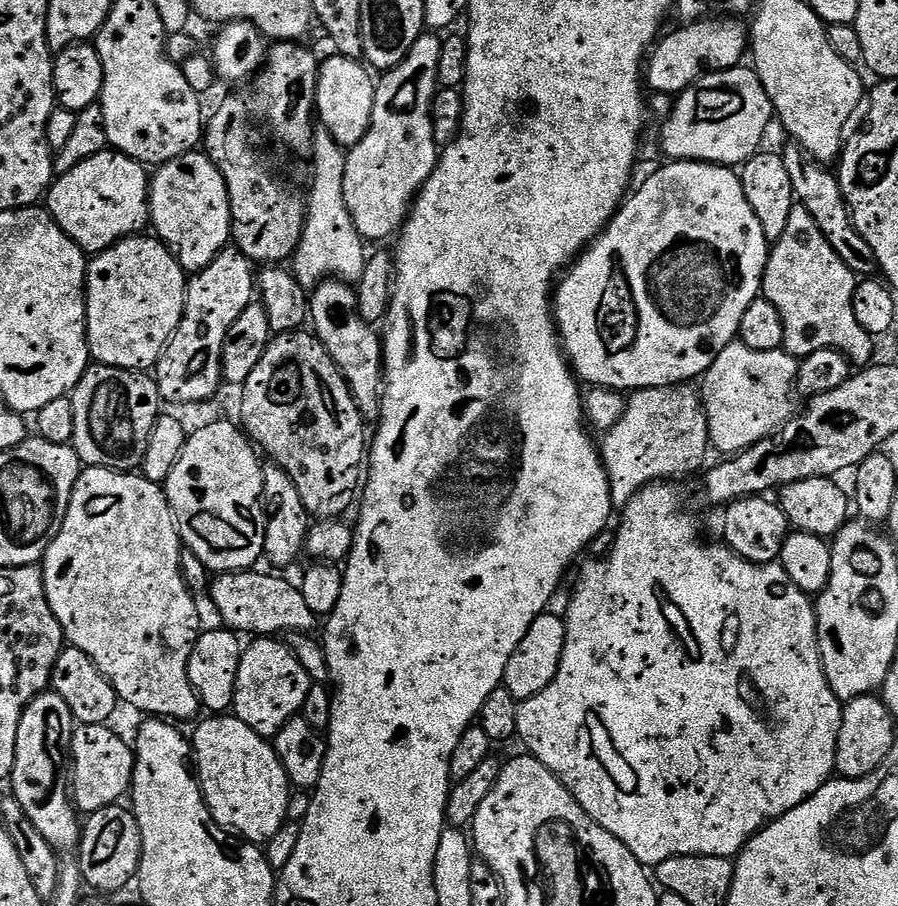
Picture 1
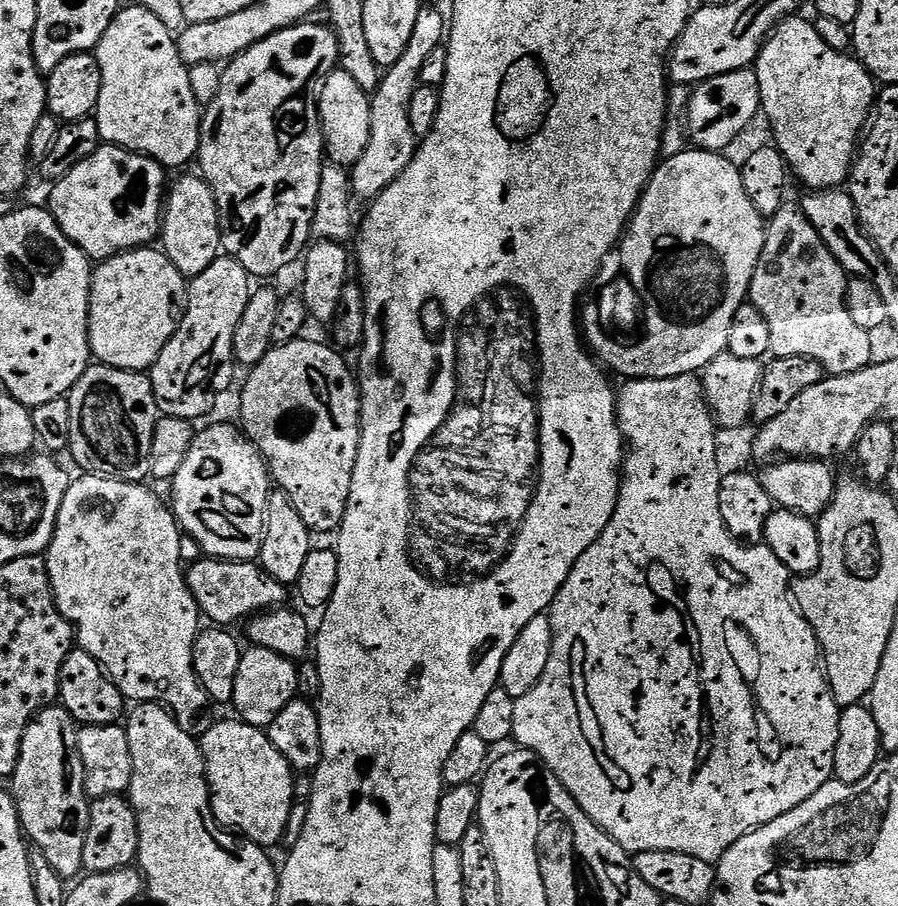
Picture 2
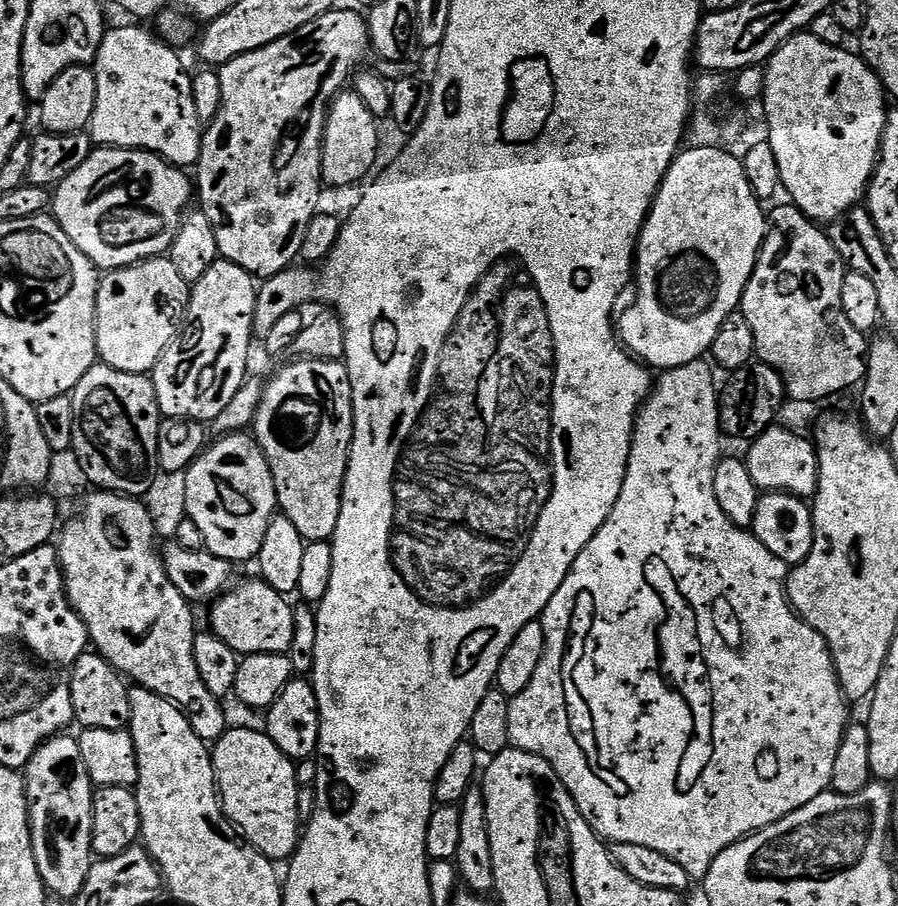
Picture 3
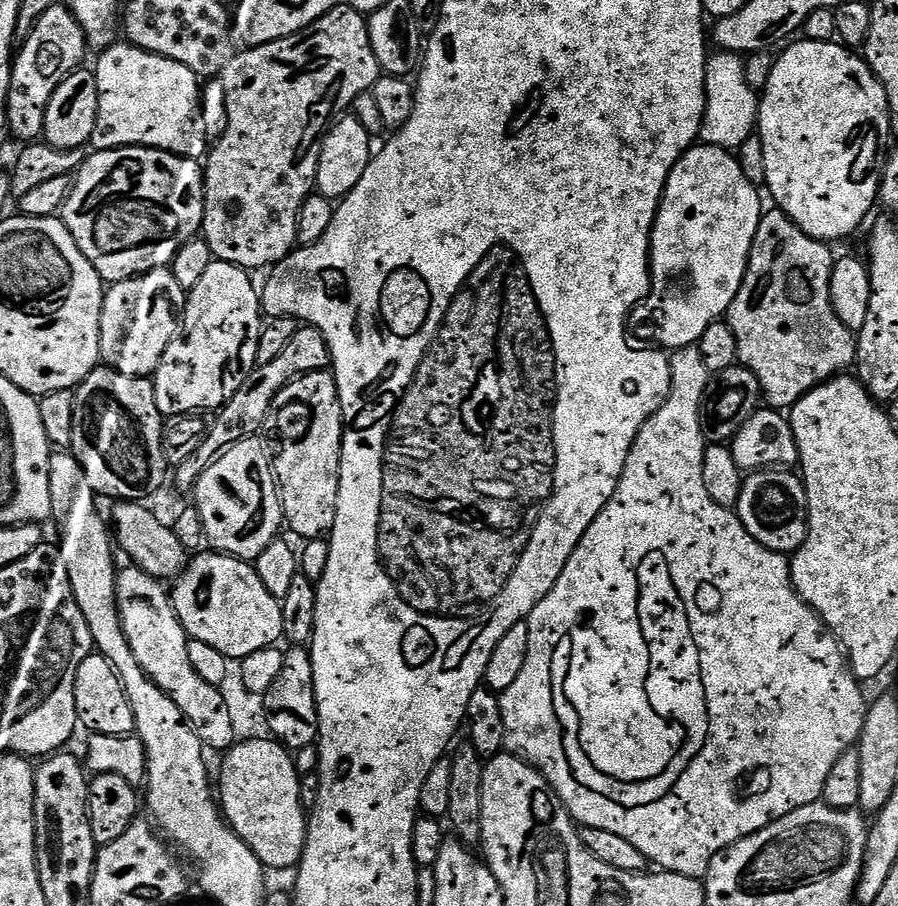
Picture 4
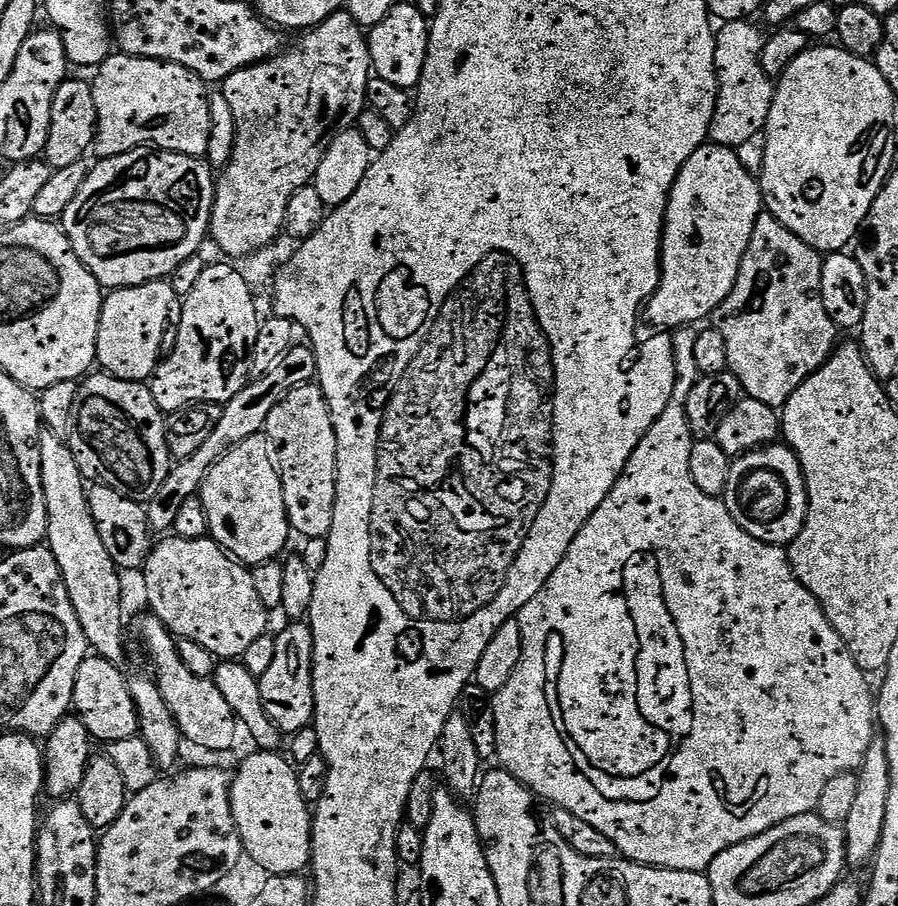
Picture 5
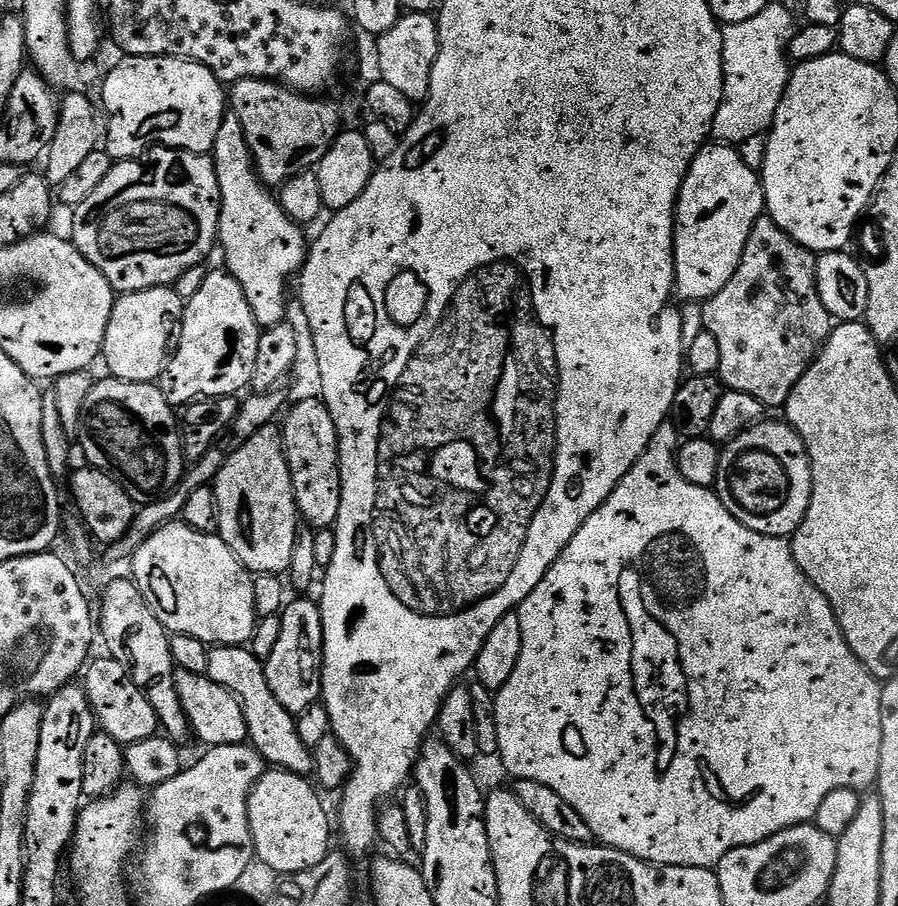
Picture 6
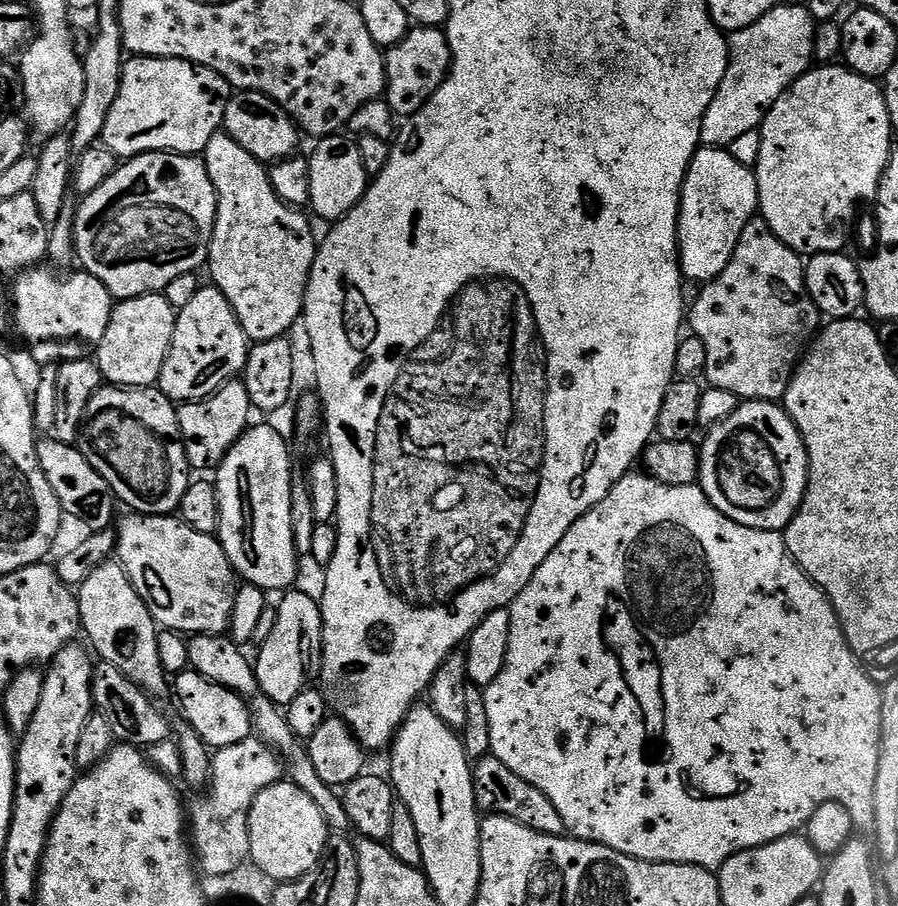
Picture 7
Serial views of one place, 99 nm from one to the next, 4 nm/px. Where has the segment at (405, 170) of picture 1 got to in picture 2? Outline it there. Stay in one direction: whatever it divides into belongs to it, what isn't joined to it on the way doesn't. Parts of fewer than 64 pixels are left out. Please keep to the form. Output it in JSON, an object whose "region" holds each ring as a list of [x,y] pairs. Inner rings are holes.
{"region":[[[421,7],[414,34],[402,58],[398,58],[395,66],[383,73],[379,88],[371,93],[370,142],[362,158],[350,169],[350,187],[357,197],[376,197],[382,190],[386,190],[386,186],[390,186],[390,182],[394,182],[404,173],[406,166],[410,166],[418,147],[418,138],[410,126],[410,98],[414,98],[414,90],[420,84],[422,66],[436,55],[445,40],[445,13],[443,16],[436,8]]]}

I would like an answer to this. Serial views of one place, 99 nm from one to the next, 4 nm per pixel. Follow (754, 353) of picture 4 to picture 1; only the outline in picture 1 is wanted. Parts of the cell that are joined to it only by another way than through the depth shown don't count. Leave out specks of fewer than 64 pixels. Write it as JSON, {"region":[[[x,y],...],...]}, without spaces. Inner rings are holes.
{"region":[[[793,207],[782,238],[771,245],[762,285],[763,299],[772,302],[782,316],[783,351],[803,358],[814,350],[836,348],[853,365],[871,365],[877,341],[854,318],[852,303],[857,283],[856,273],[834,254],[834,246],[826,242],[814,218],[804,208]]]}

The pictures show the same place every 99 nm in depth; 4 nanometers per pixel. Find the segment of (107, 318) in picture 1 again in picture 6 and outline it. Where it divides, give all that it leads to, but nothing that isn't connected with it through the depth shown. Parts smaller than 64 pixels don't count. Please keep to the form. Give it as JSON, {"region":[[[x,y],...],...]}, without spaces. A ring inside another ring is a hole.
{"region":[[[172,286],[121,295],[112,307],[110,322],[106,326],[102,364],[112,371],[109,373],[115,379],[126,382],[151,384],[159,381],[170,355],[178,318],[183,317],[184,306],[185,301]]]}

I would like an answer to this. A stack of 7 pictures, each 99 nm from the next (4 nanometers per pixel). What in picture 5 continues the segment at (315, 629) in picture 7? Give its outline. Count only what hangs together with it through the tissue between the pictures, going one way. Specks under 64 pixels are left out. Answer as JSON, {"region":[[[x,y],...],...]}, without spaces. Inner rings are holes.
{"region":[[[292,622],[287,626],[289,628],[284,633],[276,636],[276,657],[270,670],[259,677],[259,682],[270,719],[276,723],[281,733],[295,734],[309,727],[316,718],[316,695],[312,677],[314,638],[307,623]]]}

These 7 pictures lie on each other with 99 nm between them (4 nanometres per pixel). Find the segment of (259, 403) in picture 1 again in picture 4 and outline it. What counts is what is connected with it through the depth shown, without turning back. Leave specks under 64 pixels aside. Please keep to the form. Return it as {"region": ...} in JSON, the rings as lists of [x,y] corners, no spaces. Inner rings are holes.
{"region":[[[331,371],[308,372],[305,376],[300,376],[294,382],[287,384],[278,394],[278,398],[274,398],[272,403],[272,411],[270,413],[270,424],[276,427],[276,432],[280,435],[280,453],[274,456],[274,471],[276,473],[276,483],[280,490],[280,505],[284,507],[284,524],[296,536],[301,536],[301,541],[319,540],[327,537],[331,533],[334,522],[336,521],[336,507],[338,506],[338,482],[340,481],[340,451],[342,450],[342,442],[344,441],[344,415],[342,414],[342,406],[338,398],[338,386],[336,378]]]}

